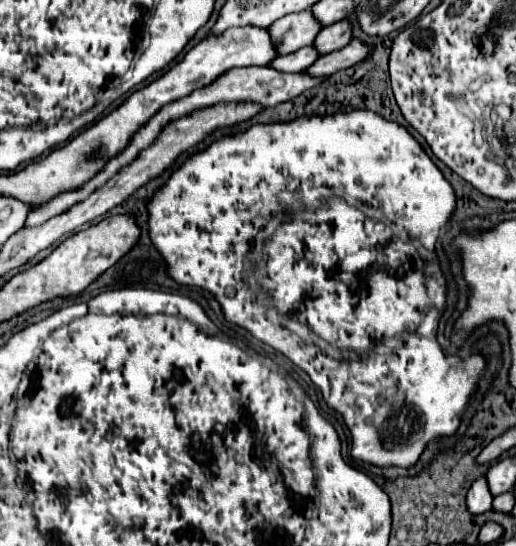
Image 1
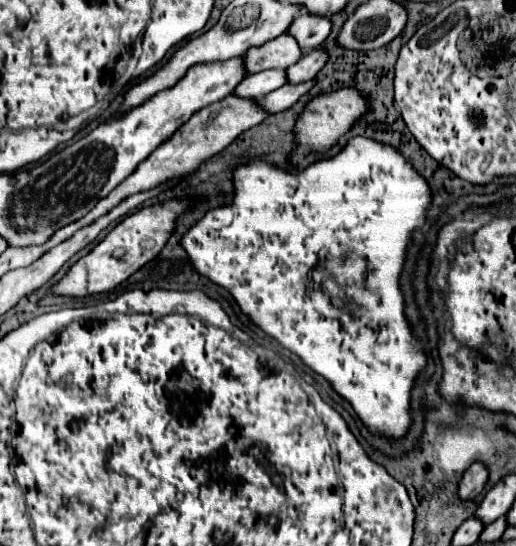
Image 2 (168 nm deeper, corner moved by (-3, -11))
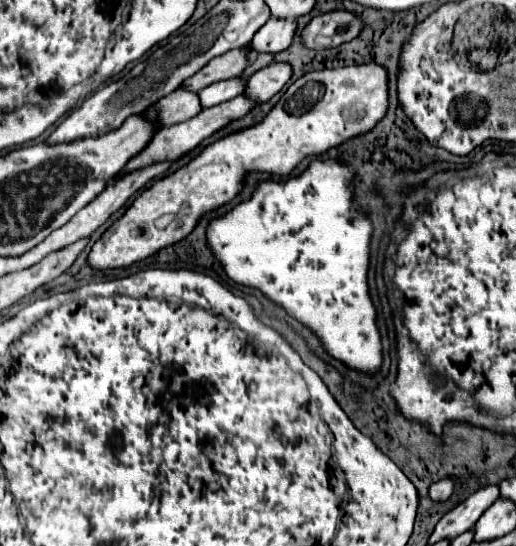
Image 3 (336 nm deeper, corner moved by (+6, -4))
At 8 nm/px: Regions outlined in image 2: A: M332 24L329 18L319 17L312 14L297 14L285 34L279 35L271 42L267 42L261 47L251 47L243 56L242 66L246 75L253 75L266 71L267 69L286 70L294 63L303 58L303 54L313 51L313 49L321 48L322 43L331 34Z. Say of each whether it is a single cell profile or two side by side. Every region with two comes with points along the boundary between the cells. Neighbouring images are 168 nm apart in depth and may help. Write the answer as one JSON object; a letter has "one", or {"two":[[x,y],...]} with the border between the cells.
{"A":{"two":[[286,34],[292,37],[303,53]]}}

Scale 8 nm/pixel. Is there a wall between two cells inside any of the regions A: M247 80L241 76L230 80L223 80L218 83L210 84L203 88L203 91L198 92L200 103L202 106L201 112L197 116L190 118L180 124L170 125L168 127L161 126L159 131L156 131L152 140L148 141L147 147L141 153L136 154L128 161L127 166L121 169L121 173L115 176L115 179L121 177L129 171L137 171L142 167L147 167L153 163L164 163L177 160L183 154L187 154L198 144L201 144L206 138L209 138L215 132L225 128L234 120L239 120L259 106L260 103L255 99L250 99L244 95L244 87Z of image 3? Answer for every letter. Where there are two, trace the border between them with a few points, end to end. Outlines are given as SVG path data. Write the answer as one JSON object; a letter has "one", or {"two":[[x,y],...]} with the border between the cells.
{"A":{"two":[[243,95],[239,94],[221,103],[202,109]]}}

